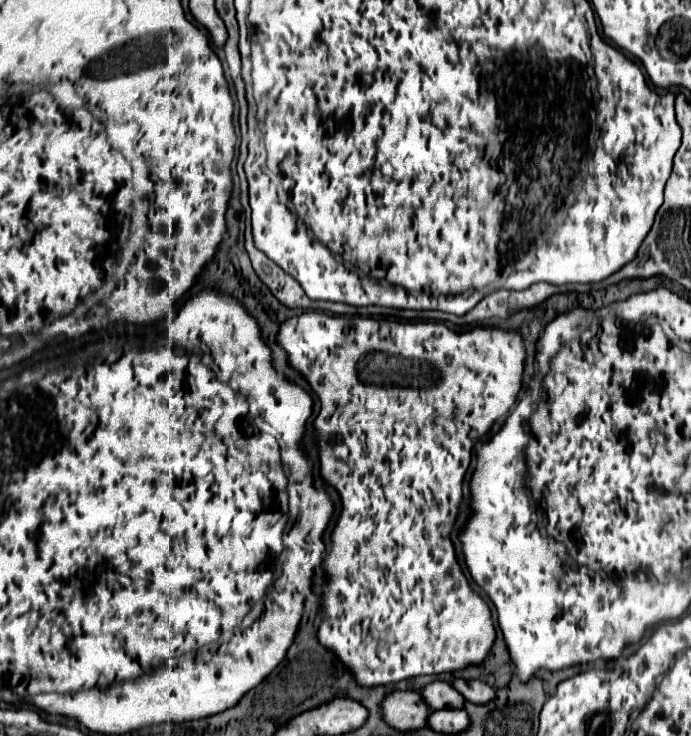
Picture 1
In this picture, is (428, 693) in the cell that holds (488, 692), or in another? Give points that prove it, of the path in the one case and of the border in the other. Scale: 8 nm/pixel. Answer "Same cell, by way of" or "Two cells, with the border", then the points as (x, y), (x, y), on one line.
Two cells, with the border (450, 681), (451, 686), (466, 701)

